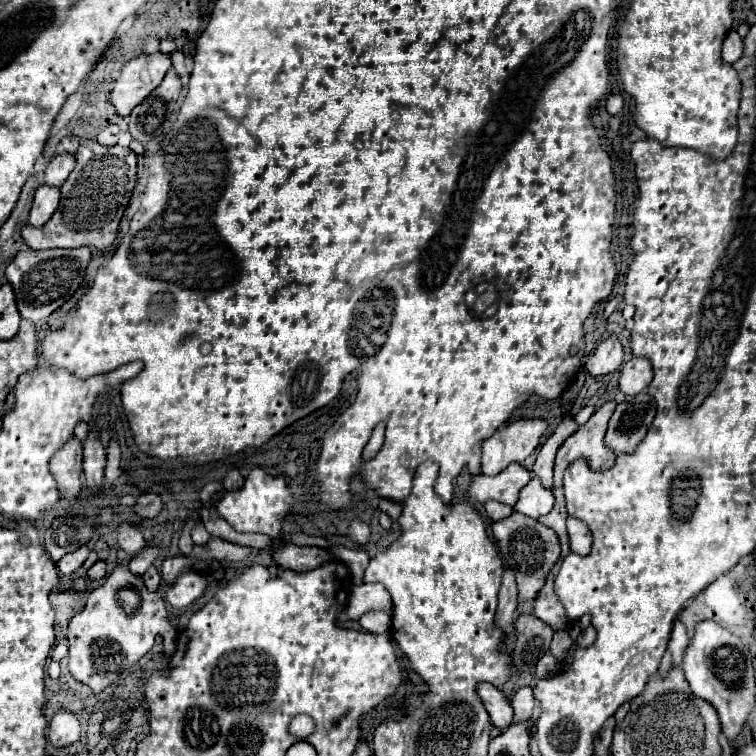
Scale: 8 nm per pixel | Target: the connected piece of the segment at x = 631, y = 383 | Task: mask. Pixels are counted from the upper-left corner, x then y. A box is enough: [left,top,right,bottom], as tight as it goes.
[620,358,652,396]

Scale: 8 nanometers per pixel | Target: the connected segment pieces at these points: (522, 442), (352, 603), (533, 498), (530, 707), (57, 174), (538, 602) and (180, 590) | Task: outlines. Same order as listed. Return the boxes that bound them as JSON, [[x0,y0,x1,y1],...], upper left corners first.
[[482,420,546,474],[346,584,392,620],[514,476,554,520],[510,686,536,722],[46,152,76,188],[532,562,566,630],[166,572,206,608]]

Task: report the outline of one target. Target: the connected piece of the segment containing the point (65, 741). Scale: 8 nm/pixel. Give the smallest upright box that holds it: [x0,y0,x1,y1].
[48,708,82,746]

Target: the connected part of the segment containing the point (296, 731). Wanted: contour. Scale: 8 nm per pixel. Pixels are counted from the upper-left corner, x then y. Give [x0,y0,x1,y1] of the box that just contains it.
[290,716,314,740]

